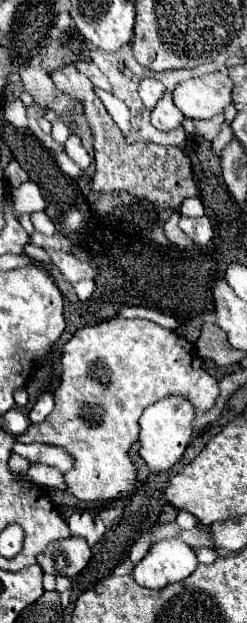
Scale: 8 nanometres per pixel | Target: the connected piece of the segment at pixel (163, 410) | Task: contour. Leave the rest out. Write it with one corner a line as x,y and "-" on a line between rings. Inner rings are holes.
171,395
155,405
147,407
141,415
141,451
139,455
145,459
145,463
151,467
151,471
165,471
173,463
177,463
193,435
193,419
195,419
195,407
189,399
181,395

